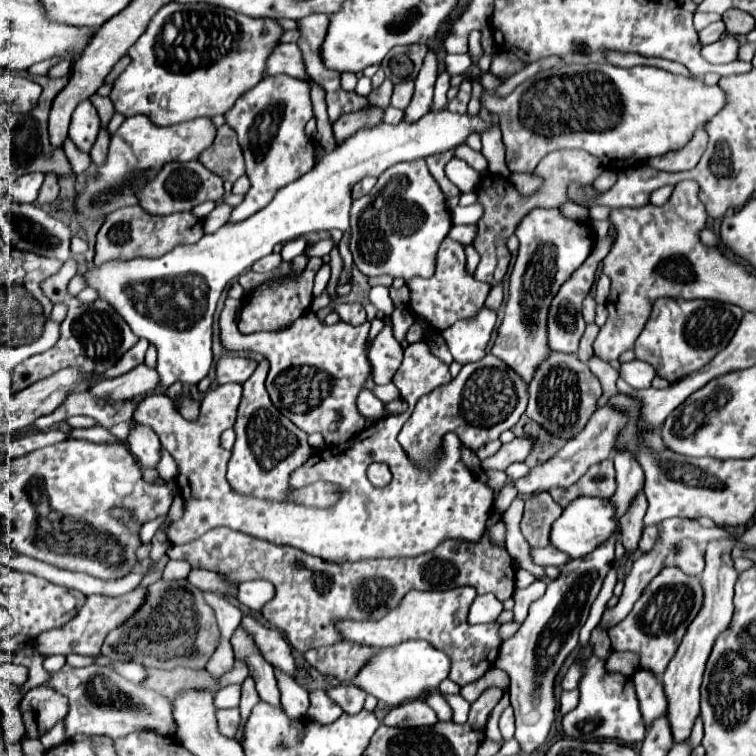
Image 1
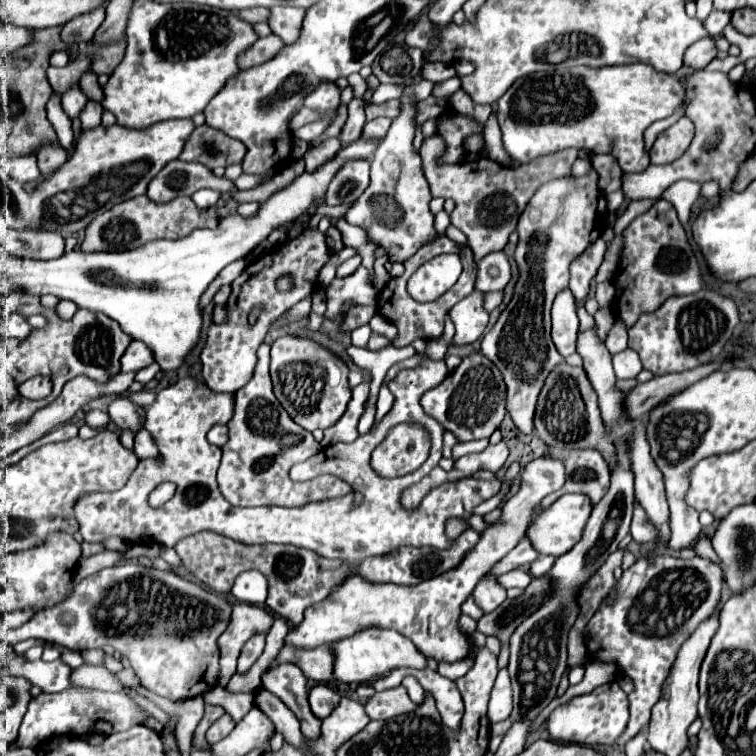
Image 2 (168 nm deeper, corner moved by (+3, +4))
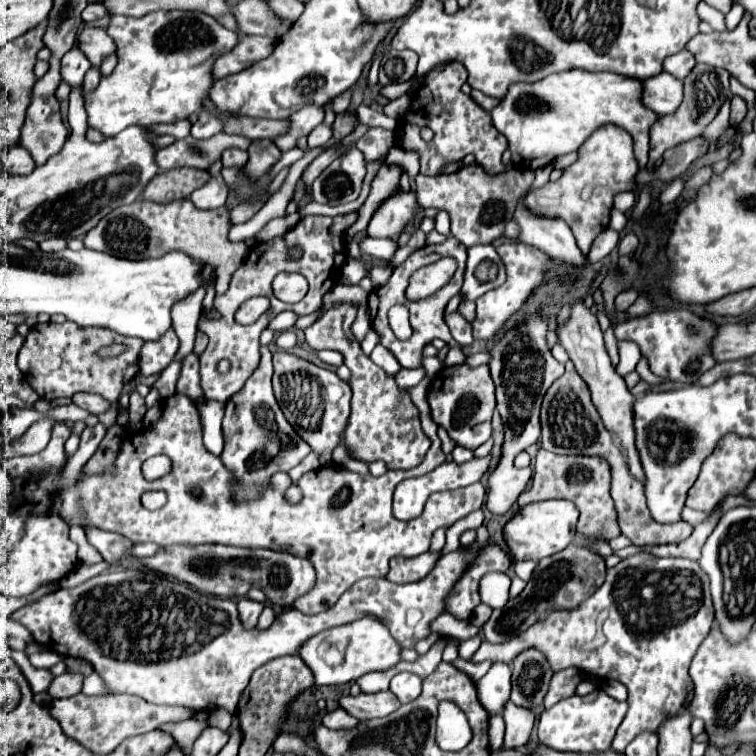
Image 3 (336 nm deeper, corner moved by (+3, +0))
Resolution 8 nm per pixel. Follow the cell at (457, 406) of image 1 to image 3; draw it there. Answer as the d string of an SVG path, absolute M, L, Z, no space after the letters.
M468 364L460 366L446 366L442 368L428 390L428 404L432 420L438 426L444 426L450 438L458 446L466 446L470 450L476 450L480 444L484 444L492 434L492 410L496 408L494 398L494 382L490 378L488 366L476 366L470 368Z

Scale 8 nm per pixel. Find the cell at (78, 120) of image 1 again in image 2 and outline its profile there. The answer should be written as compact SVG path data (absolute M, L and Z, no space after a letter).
M74 86L70 92L66 92L62 96L62 108L64 108L64 112L68 114L70 120L74 120L74 118L78 118L82 114L86 102L88 100L86 100L86 96L82 96L82 92L80 92L78 86Z

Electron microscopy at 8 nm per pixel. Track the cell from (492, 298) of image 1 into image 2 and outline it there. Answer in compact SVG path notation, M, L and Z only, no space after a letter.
M492 252L478 262L476 290L480 292L504 290L508 280L510 280L510 264L504 252Z

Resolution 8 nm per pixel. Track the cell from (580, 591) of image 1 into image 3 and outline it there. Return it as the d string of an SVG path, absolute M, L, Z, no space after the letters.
M526 650L512 662L512 696L518 706L536 710L548 692L552 668L538 650Z

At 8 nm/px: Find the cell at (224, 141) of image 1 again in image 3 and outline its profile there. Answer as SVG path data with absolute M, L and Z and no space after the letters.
M216 134L210 140L194 140L192 136L176 140L172 146L160 148L154 156L156 166L160 172L172 170L172 168L208 168L212 162L220 160L222 150L226 148L240 148L248 150L250 140L244 136L234 136L234 134Z

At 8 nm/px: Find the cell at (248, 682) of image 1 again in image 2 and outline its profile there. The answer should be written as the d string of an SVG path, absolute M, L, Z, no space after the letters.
M254 636L246 644L246 648L242 650L242 654L238 658L238 672L246 674L252 668L252 664L258 660L258 656L262 654L262 650L264 650L264 636Z

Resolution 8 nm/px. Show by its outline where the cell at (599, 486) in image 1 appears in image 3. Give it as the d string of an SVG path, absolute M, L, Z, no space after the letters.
M540 450L534 464L532 486L518 496L518 504L526 506L530 502L562 498L570 500L578 510L578 530L588 536L616 538L620 534L614 504L610 498L610 464L600 456L558 456L546 450Z

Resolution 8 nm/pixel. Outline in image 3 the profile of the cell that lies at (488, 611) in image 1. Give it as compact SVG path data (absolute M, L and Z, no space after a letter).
M444 612L442 616L438 616L436 620L432 620L430 624L430 632L434 634L442 634L448 638L458 638L458 640L470 640L478 634L478 626L474 626L468 620L454 620L448 616L448 612Z

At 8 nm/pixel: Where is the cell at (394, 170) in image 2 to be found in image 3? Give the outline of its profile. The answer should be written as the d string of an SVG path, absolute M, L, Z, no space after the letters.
M396 192L372 216L372 220L368 224L368 236L398 238L402 234L402 228L406 226L406 222L412 218L412 214L416 210L418 210L418 202L412 192L408 192L408 194Z

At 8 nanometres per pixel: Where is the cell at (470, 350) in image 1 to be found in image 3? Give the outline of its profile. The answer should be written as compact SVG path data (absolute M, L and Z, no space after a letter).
M452 312L452 314L446 314L444 320L446 320L446 324L450 328L450 334L452 334L456 344L460 344L460 346L472 344L472 326L470 326L470 322L464 320L462 314Z

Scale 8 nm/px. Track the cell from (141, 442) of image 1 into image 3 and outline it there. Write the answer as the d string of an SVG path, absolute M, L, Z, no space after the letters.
M76 392L72 396L72 402L84 410L88 410L90 414L102 414L108 410L108 402L102 400L102 396L98 394L90 394L90 392Z

